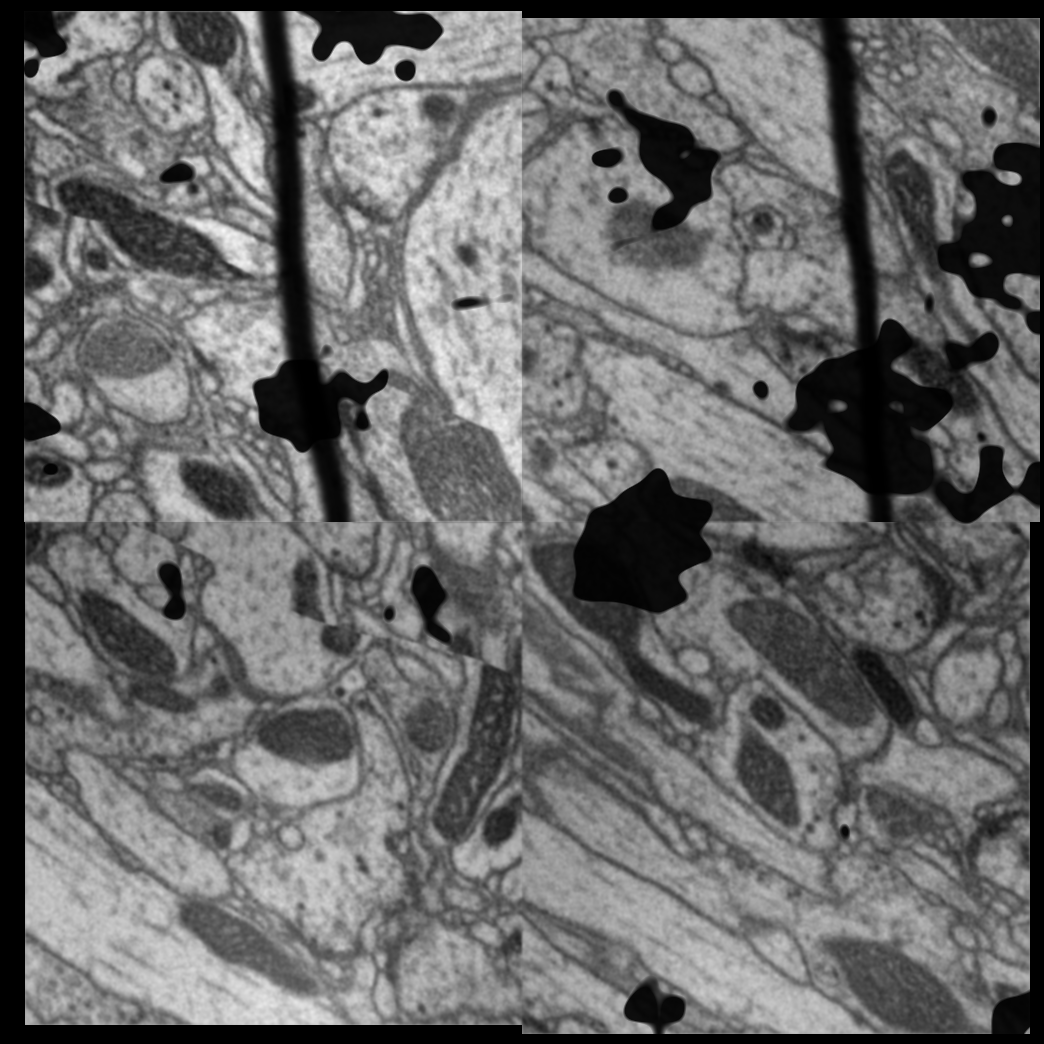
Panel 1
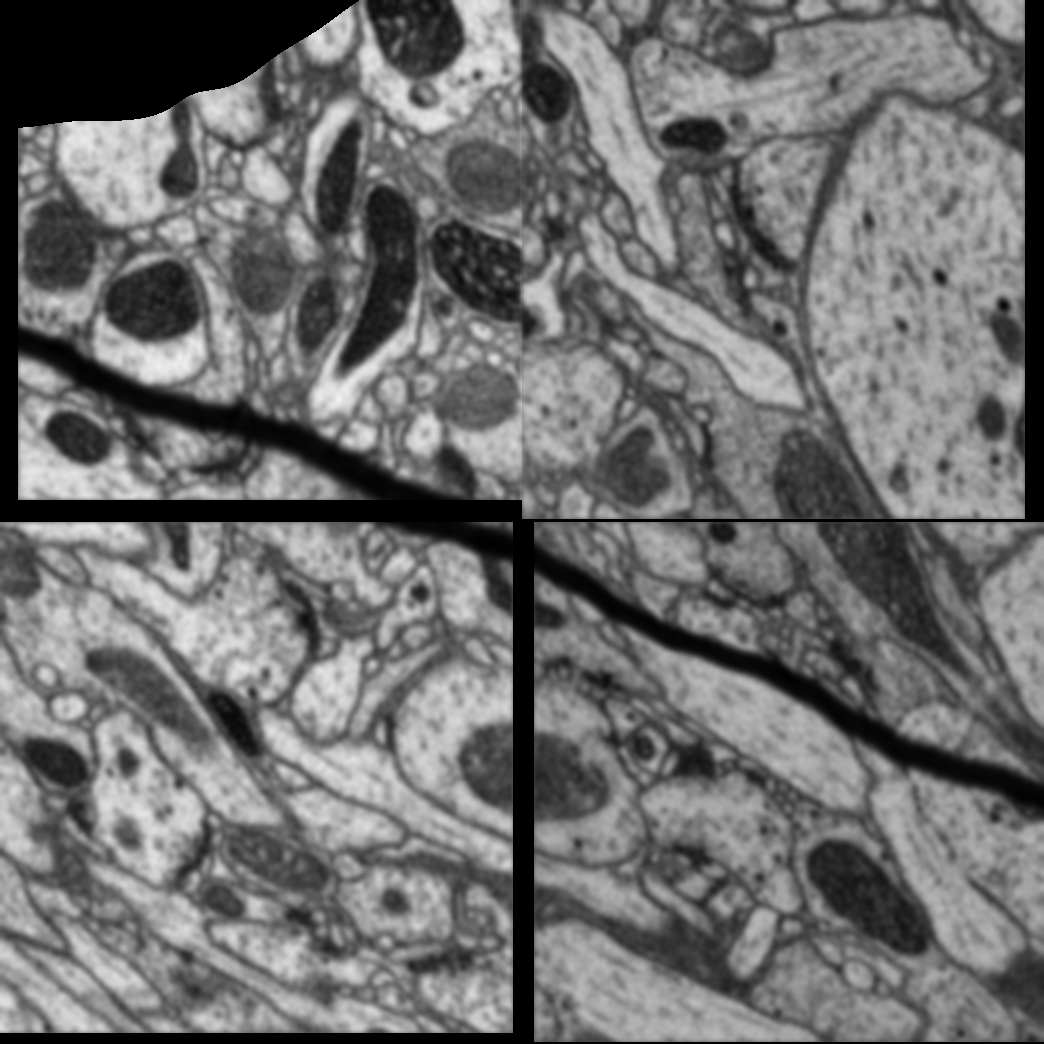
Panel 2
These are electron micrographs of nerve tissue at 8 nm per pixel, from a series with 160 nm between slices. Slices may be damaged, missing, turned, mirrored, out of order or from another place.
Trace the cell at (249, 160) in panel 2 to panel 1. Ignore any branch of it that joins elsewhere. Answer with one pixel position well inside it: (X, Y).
(401, 615)

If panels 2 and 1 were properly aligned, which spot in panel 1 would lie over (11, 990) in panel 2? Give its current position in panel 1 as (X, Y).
(645, 927)

